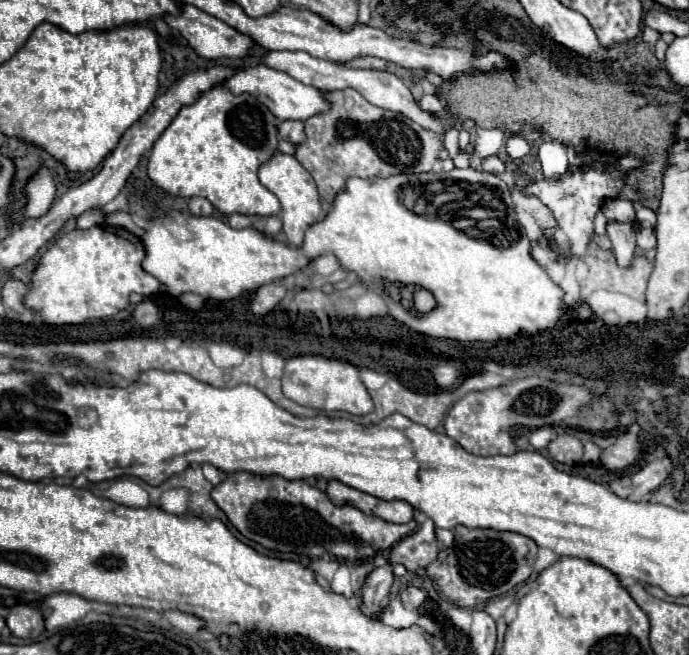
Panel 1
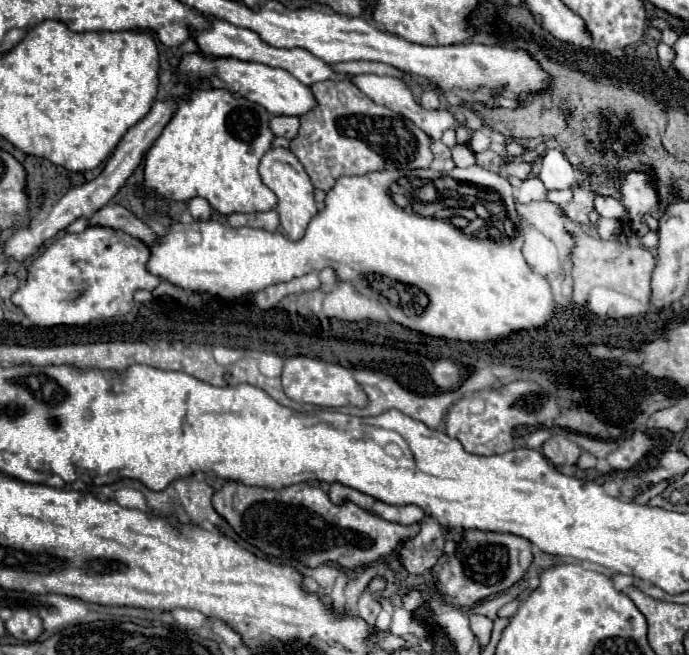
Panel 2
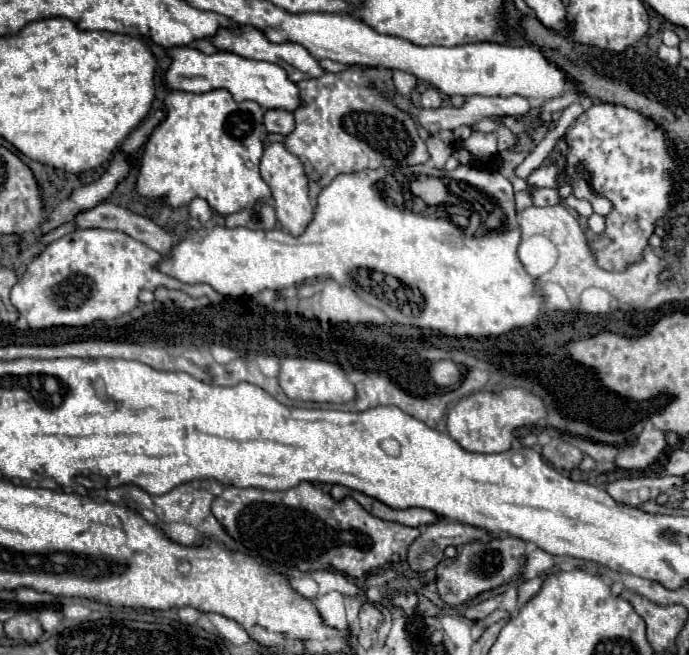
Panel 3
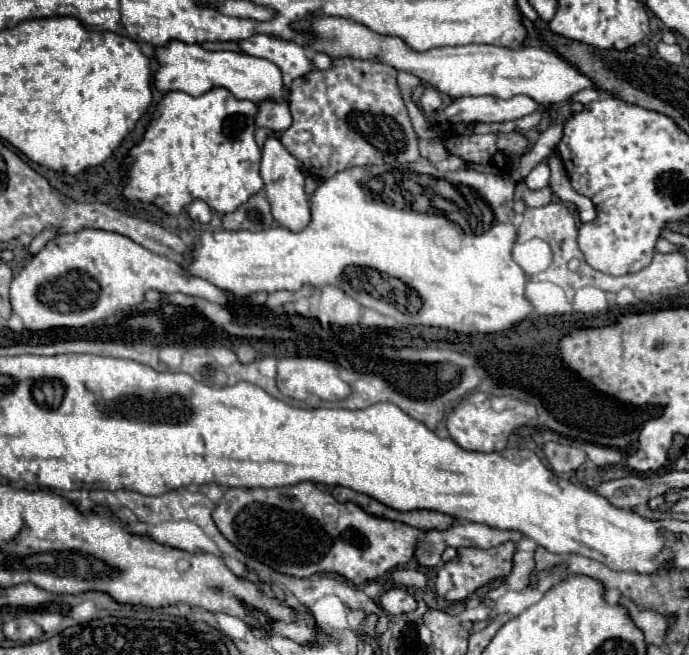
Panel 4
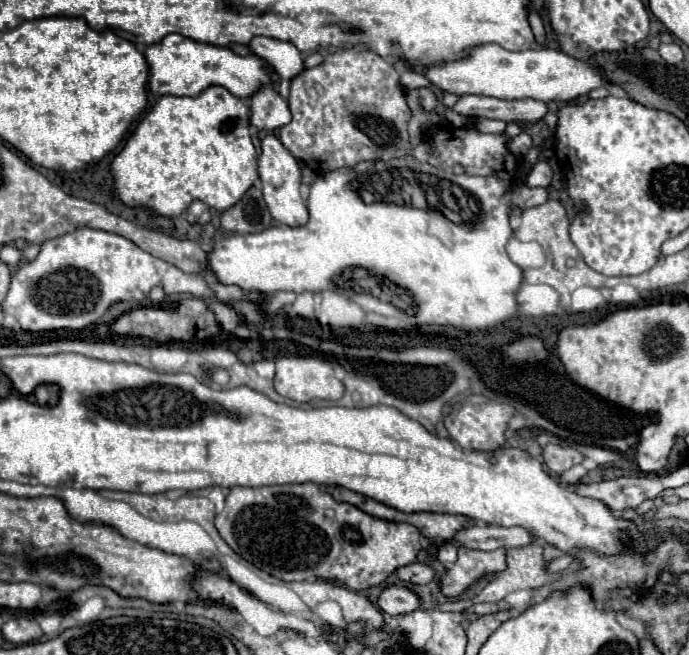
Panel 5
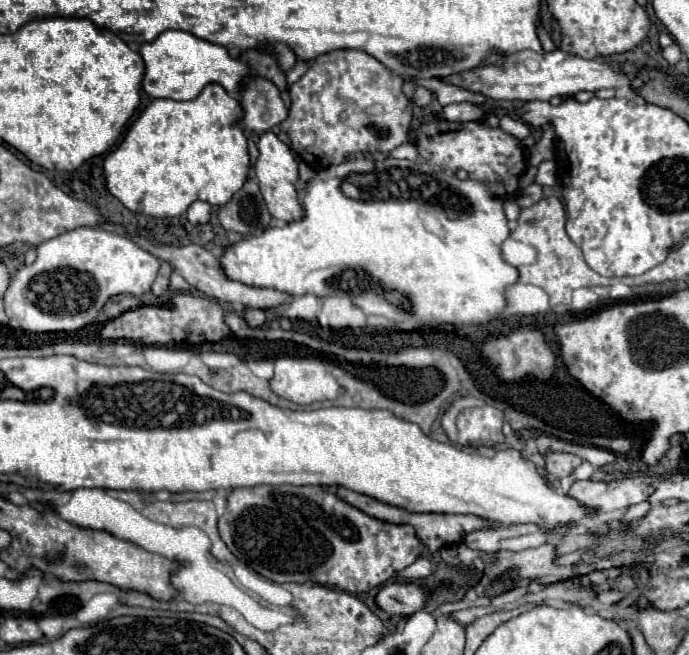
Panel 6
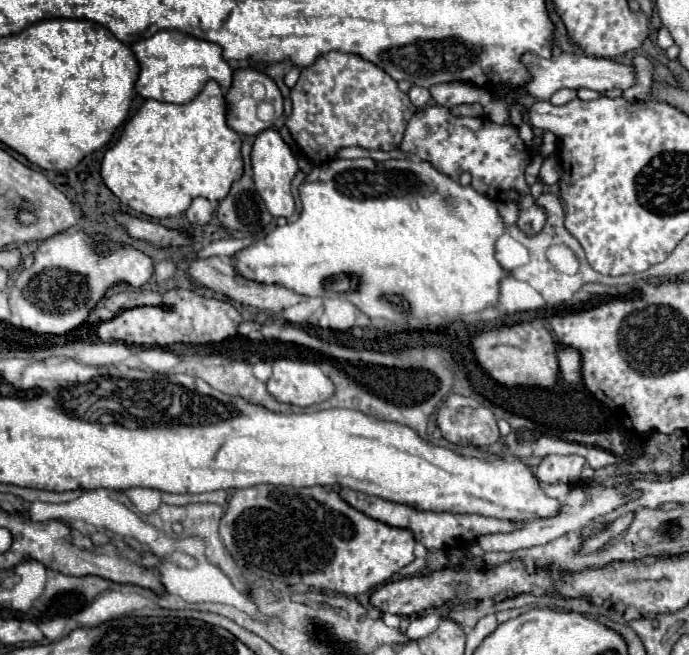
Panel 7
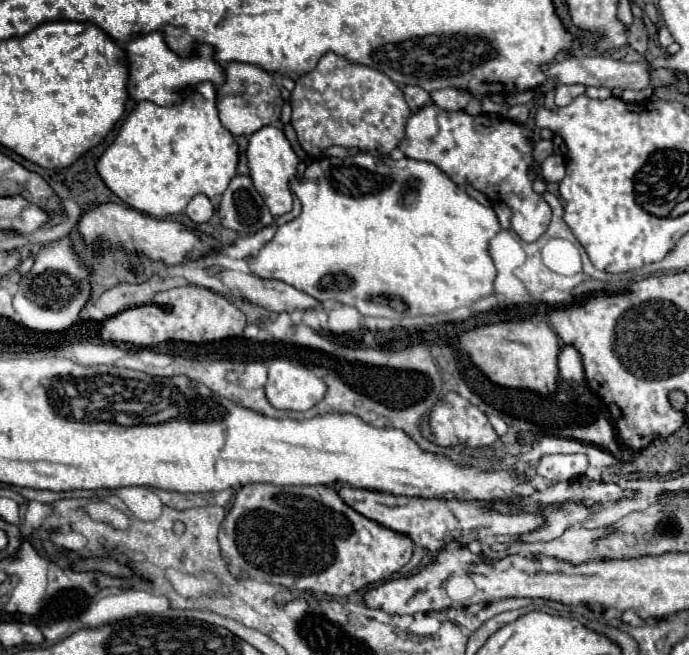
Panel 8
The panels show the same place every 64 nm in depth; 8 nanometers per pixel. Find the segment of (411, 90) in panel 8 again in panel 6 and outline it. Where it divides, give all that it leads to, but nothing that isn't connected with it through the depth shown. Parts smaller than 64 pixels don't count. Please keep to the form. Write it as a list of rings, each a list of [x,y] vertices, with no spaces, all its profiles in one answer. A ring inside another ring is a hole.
[[[416,86],[412,100],[414,100],[416,106],[422,106],[422,108],[424,108],[424,106],[428,106],[428,104],[432,102],[432,92],[426,90],[424,86]]]

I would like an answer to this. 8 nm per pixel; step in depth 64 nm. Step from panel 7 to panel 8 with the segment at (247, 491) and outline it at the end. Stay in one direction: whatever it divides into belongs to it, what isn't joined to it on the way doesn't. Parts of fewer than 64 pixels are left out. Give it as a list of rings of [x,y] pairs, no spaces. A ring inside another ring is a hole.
[[[246,484],[236,492],[236,500],[220,526],[220,550],[228,558],[234,578],[250,576],[268,584],[284,586],[292,592],[312,592],[326,596],[348,596],[378,580],[390,578],[412,556],[414,544],[408,536],[396,534],[344,504],[332,486],[276,486]]]

